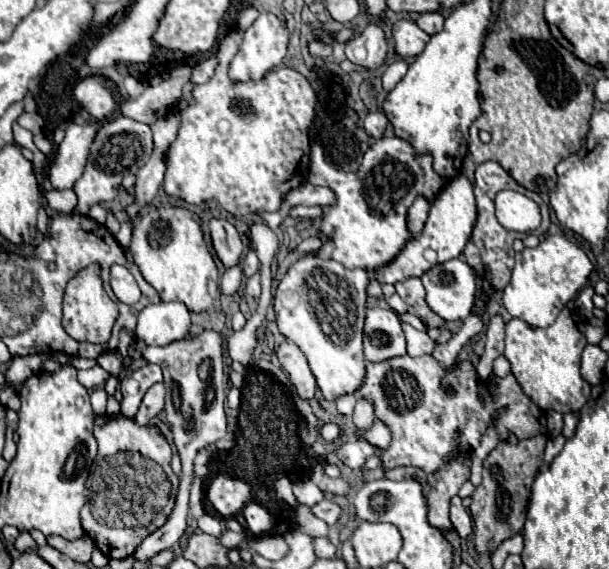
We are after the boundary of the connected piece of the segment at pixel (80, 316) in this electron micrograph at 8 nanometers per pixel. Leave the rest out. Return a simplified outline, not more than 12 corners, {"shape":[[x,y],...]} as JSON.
{"shape":[[81,270],[65,288],[63,328],[105,344],[119,316],[99,280]]}

